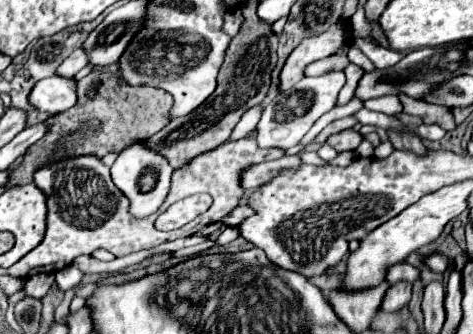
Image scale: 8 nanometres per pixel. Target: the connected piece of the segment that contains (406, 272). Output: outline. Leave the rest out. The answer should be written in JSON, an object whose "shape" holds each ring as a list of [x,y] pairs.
{"shape":[[[397,263],[397,265],[391,265],[389,269],[387,269],[387,273],[385,273],[385,283],[389,283],[389,285],[395,285],[397,281],[401,281],[401,279],[405,279],[405,281],[415,281],[415,279],[419,279],[419,269],[417,267],[413,267],[413,265],[407,265],[407,263]]]}

